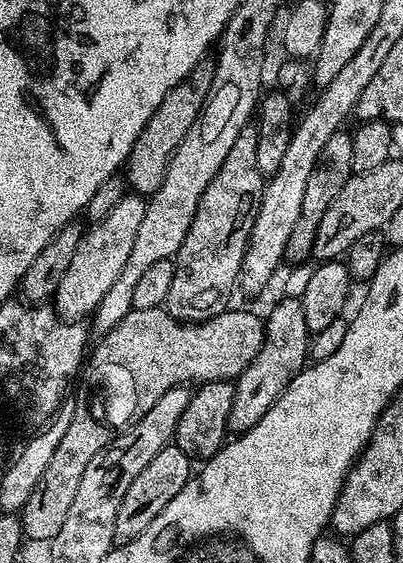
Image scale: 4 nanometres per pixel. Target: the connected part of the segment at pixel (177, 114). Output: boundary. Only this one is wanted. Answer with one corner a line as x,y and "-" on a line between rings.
203,61
196,65
196,69
192,69
192,73
188,73
188,77
184,77
184,81
180,81
166,94
164,101
160,101
160,109
152,113
148,125
142,130
140,137
136,137
130,156
124,164
124,179
131,192
149,197
156,193
156,189
160,189
160,185
164,185
170,159
176,153
180,141
188,137
188,129
196,125
196,117
200,117
204,109
213,80
214,63

